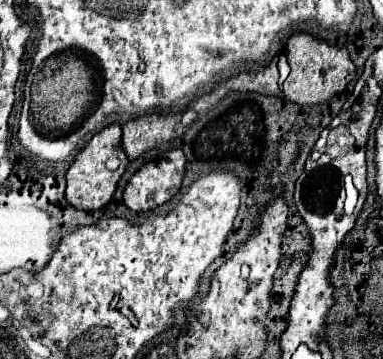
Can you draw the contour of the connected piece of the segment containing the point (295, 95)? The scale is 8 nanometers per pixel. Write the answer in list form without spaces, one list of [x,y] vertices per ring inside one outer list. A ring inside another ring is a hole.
[[[301,31],[293,33],[285,41],[283,55],[291,65],[291,75],[283,83],[283,95],[297,105],[323,103],[333,95],[337,95],[339,91],[343,91],[347,83],[355,77],[355,65],[349,59],[349,53],[345,49],[335,49],[327,41],[319,41],[309,33],[301,33]]]

